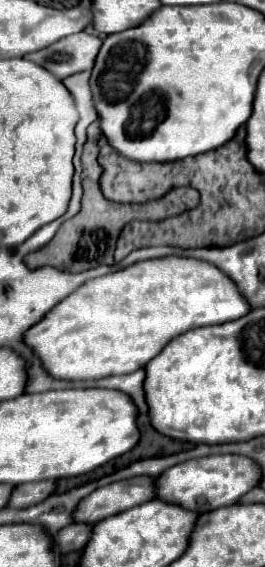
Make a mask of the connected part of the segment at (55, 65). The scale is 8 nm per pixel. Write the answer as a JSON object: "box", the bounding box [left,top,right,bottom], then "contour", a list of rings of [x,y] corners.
{"box":[24,31,102,79],"contour":[[[80,31],[74,35],[62,37],[60,41],[48,45],[36,53],[28,53],[28,55],[24,55],[24,59],[38,63],[40,67],[54,73],[58,79],[64,79],[78,71],[92,69],[100,45],[102,45],[100,37]]]}

